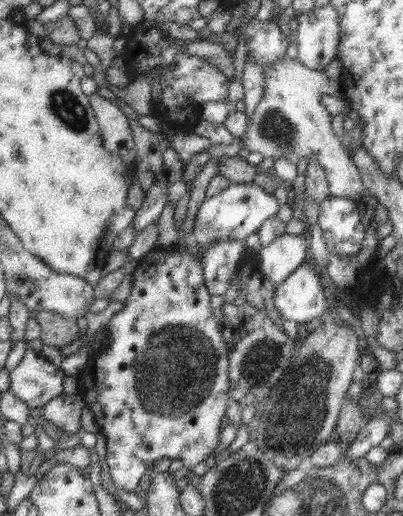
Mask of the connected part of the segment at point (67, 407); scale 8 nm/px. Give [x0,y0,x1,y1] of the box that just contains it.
[40,392,86,435]

